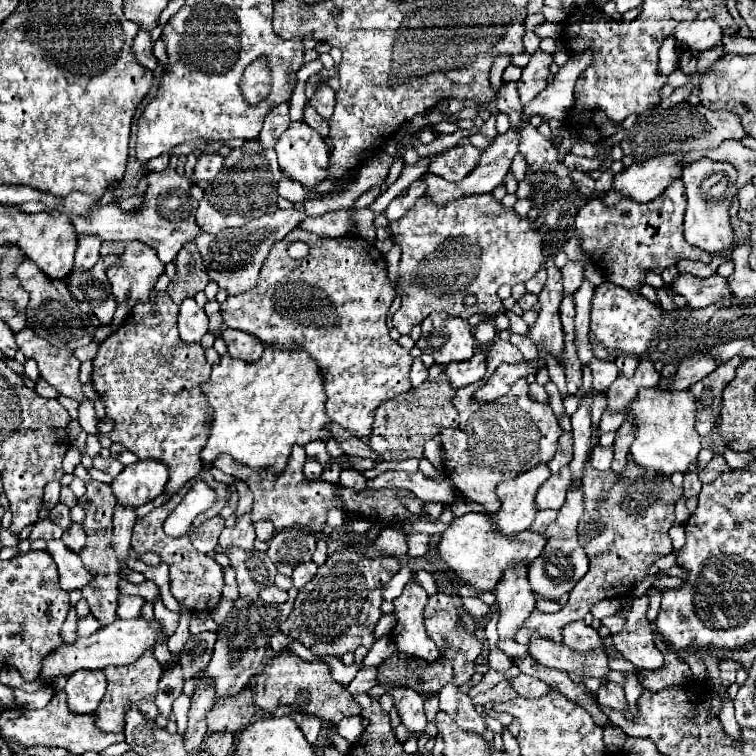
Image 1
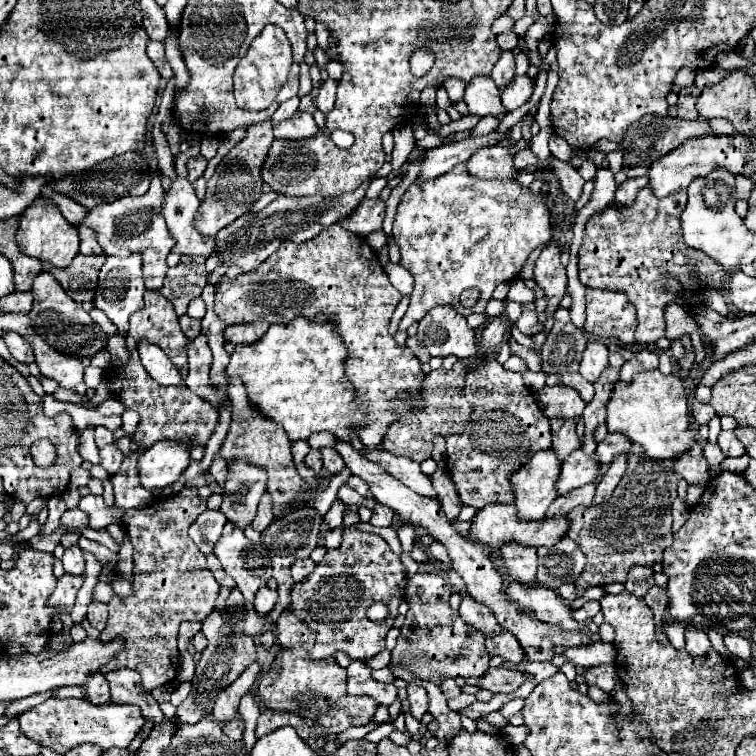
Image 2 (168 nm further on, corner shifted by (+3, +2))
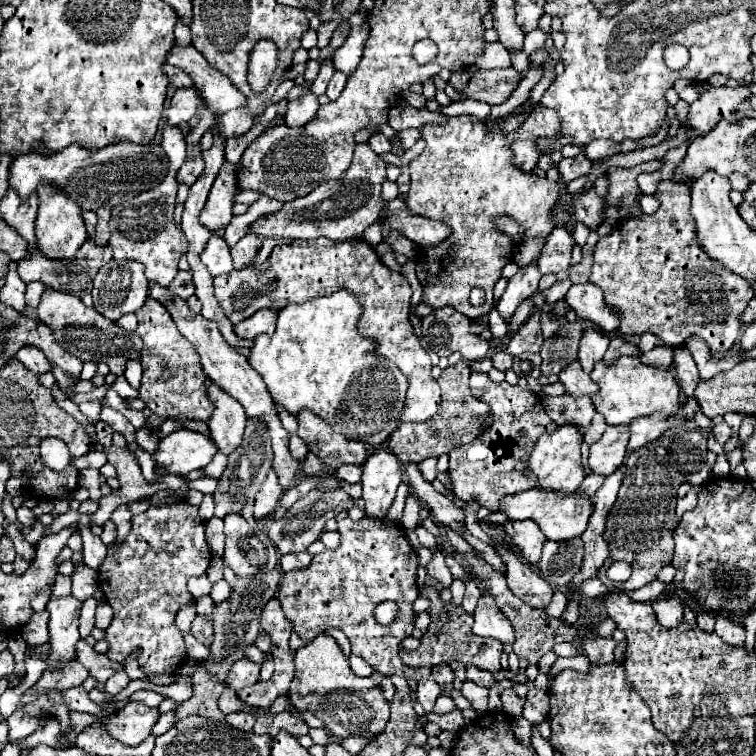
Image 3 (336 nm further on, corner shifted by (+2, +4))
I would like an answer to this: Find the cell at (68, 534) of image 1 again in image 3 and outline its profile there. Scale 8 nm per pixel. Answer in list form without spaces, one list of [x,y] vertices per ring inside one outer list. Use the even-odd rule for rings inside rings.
[[[77,563],[73,567],[73,587],[71,587],[71,593],[79,599],[79,601],[85,601],[87,597],[91,597],[97,589],[97,571],[87,567],[85,563]]]

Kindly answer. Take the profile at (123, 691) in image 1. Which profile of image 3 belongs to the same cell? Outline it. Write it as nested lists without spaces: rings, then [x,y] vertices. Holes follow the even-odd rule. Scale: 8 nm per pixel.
[[[185,501],[171,505],[151,505],[145,513],[131,517],[131,531],[127,539],[119,547],[109,547],[107,556],[99,567],[99,587],[105,595],[105,601],[111,603],[115,611],[111,627],[105,629],[105,641],[109,645],[105,655],[119,663],[135,657],[145,675],[175,675],[187,657],[183,635],[175,627],[175,613],[193,601],[193,595],[187,591],[187,581],[189,577],[203,575],[209,567],[209,561],[211,551],[205,541],[203,519],[199,517],[195,505],[189,505]]]

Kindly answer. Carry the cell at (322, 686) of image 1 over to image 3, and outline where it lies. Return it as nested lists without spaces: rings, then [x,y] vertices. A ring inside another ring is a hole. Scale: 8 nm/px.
[[[317,635],[309,645],[299,647],[293,663],[295,677],[289,689],[289,701],[297,711],[309,711],[319,717],[325,731],[337,739],[351,735],[377,737],[385,729],[389,721],[389,703],[381,695],[381,685],[371,677],[355,675],[331,635]]]

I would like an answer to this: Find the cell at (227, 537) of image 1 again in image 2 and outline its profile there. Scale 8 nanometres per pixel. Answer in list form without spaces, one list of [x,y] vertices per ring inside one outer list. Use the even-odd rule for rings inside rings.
[[[246,459],[228,461],[228,475],[222,485],[224,501],[220,511],[228,517],[228,521],[234,521],[244,529],[256,515],[256,507],[266,489],[266,483],[266,469],[252,465]]]

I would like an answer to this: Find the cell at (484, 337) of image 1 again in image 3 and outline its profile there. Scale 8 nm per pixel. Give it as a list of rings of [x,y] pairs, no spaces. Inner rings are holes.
[[[529,263],[527,267],[521,267],[517,275],[513,275],[507,283],[505,293],[497,301],[497,311],[499,315],[509,323],[515,309],[529,299],[533,293],[537,293],[537,283],[541,279],[541,273],[537,271],[537,263]]]

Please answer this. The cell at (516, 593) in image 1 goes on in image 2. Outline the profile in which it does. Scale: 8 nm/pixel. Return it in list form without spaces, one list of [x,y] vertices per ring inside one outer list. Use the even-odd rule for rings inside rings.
[[[514,541],[500,547],[504,569],[510,573],[516,581],[534,585],[536,583],[536,567],[538,567],[538,555],[534,547],[518,545]]]

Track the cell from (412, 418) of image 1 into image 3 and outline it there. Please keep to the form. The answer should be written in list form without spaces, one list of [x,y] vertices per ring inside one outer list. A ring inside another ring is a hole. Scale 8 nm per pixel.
[[[461,359],[457,365],[449,365],[437,379],[443,391],[437,415],[433,415],[433,419],[423,421],[423,423],[403,423],[391,433],[387,447],[401,463],[407,463],[407,461],[421,463],[427,457],[439,457],[441,453],[449,453],[453,447],[471,443],[475,437],[481,435],[483,425],[489,421],[491,411],[487,403],[471,395],[469,375],[471,375],[471,367],[465,359]]]

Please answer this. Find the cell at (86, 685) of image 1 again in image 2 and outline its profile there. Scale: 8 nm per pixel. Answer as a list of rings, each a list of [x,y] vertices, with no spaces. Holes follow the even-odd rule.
[[[96,673],[88,679],[88,685],[84,687],[88,693],[88,701],[96,703],[96,705],[104,705],[110,701],[110,687],[108,681],[104,679],[102,673]]]

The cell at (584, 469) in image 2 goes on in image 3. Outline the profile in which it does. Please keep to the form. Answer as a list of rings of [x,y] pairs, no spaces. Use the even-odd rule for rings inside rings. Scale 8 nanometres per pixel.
[[[607,427],[603,437],[589,449],[589,471],[607,477],[617,467],[621,467],[627,455],[627,439],[629,427]]]

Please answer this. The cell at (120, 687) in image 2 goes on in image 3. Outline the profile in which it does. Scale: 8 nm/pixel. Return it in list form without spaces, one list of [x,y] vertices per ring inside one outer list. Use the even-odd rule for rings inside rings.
[[[83,639],[77,641],[77,659],[89,669],[89,675],[93,679],[97,679],[97,683],[105,683],[113,673],[125,671],[125,667],[121,663],[111,661],[109,657],[105,657],[103,653],[97,653],[93,647],[89,647]]]

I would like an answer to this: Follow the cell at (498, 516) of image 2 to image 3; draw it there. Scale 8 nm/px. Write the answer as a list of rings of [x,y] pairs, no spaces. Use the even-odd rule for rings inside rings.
[[[529,489],[525,493],[517,495],[505,495],[501,499],[501,513],[507,515],[511,521],[525,521],[531,519],[539,525],[543,535],[551,541],[567,541],[573,537],[579,537],[589,521],[589,515],[593,511],[593,503],[589,497],[583,495],[553,495],[551,491],[539,491],[539,489]]]

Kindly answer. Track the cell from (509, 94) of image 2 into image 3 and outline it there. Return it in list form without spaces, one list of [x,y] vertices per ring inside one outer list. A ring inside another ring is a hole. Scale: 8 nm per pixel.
[[[513,67],[479,71],[469,81],[469,85],[461,91],[461,97],[485,101],[489,105],[499,105],[509,99],[509,95],[517,89],[519,81],[521,81],[521,73],[515,71]]]

